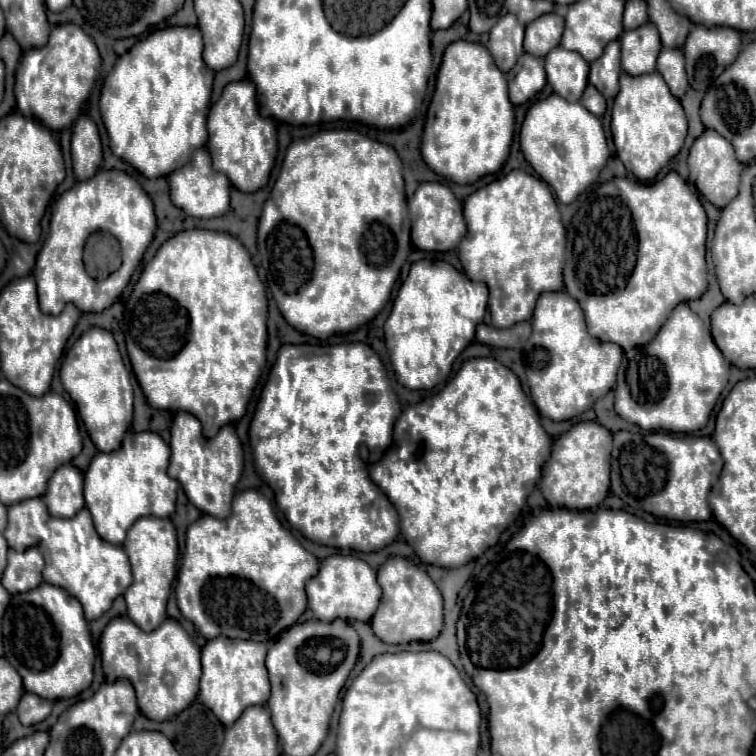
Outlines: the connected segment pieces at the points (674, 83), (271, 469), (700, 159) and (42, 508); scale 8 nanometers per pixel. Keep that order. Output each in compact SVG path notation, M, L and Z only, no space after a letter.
M662 49L660 57L658 57L658 73L664 77L666 85L670 87L670 93L674 97L682 99L688 89L682 49Z
M361 342L335 345L284 344L278 351L278 359L271 368L262 393L264 394L261 395L258 405L256 405L256 411L254 411L254 417L252 423L250 423L250 447L254 451L256 471L274 491L276 505L286 515L288 523L294 529L298 529L306 539L316 541L320 545L338 547L338 549L354 549L354 551L360 551L360 553L370 553L370 551L378 551L378 549L390 545L398 535L398 513L396 513L394 505L390 503L390 499L386 497L386 493L370 479L368 467L374 461L378 461L384 455L384 451L388 449L388 445L392 441L392 427L394 427L396 417L400 415L401 406L396 393L390 387L386 369L384 369L378 353L374 353L374 349L370 345Z
M706 129L692 145L690 157L688 157L688 167L690 167L690 179L698 187L698 191L718 209L726 207L736 195L738 195L738 185L740 185L740 173L742 173L742 163L734 155L734 147L726 137L720 133L714 133L714 129Z
M40 497L24 499L8 507L8 527L4 537L12 549L28 549L40 543L38 527L50 519L48 509Z

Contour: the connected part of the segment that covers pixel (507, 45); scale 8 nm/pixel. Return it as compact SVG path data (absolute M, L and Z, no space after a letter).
M512 13L502 17L502 21L498 21L498 25L494 25L494 29L490 31L490 41L486 43L486 47L490 49L490 55L494 57L498 69L502 69L504 73L510 71L516 65L518 57L524 53L522 39L524 25L518 23Z

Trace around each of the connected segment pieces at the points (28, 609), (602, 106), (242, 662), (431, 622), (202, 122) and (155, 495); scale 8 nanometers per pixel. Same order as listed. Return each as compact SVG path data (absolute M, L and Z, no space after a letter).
M42 583L38 589L14 595L2 619L2 633L4 657L18 669L26 691L56 701L76 697L90 687L96 653L82 605L68 591Z
M588 85L586 87L586 91L584 91L584 95L582 95L582 105L590 111L590 113L594 113L594 115L602 115L604 111L606 111L606 101L604 101L604 97L596 91L596 87L592 87L592 85Z
M216 637L202 647L202 677L200 677L198 699L226 727L230 727L246 707L266 705L270 697L270 681L264 659L266 659L266 645L256 641Z
M390 557L378 569L378 585L382 587L380 607L370 625L384 643L398 645L410 641L432 641L442 631L442 595L426 571L406 557Z
M198 27L156 29L138 41L128 53L118 57L100 93L100 115L116 157L128 161L144 177L166 177L190 159L190 153L206 143L206 115L210 105L214 71L202 59L202 33Z
M152 431L126 433L120 449L110 453L96 453L84 473L84 499L86 509L92 513L98 535L112 543L122 545L130 525L144 517L170 517L176 503L178 483L168 477L170 447Z

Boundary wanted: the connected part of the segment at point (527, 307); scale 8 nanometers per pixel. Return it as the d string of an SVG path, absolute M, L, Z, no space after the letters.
M510 171L504 179L492 181L490 185L474 191L464 201L467 233L458 245L458 257L468 279L482 281L488 286L488 310L492 315L492 325L496 329L512 327L518 321L532 317L534 301L542 291L560 291L562 267L564 267L564 245L566 231L560 221L560 211L550 187L536 175L524 171Z

